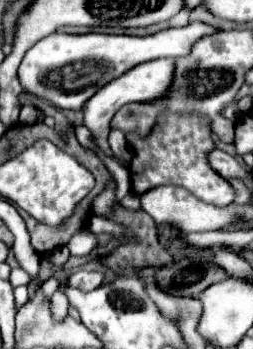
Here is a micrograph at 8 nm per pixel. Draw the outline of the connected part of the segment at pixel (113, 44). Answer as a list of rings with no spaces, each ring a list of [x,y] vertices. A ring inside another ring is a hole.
[[[189,23],[185,27],[165,29],[147,37],[103,35],[103,33],[87,33],[87,35],[51,33],[41,41],[37,41],[25,53],[19,67],[19,83],[33,97],[45,101],[49,99],[49,103],[53,103],[59,109],[77,111],[99,87],[103,87],[103,83],[109,83],[117,75],[123,75],[123,71],[129,71],[131,67],[151,59],[187,55],[195,39],[213,31],[215,29],[205,23]]]

